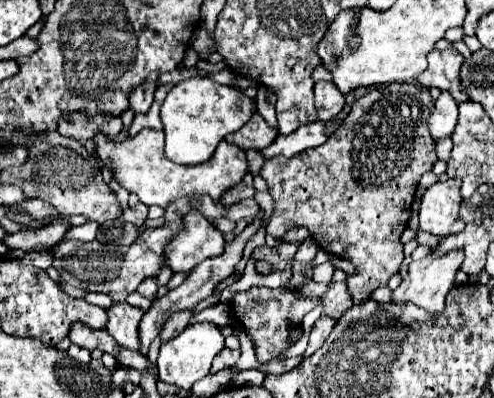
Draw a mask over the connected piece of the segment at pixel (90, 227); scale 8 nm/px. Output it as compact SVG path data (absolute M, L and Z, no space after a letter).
M86 221L84 225L74 227L66 237L74 237L74 239L80 239L80 241L92 241L92 239L96 239L98 227L100 227L100 225L98 225L96 221Z

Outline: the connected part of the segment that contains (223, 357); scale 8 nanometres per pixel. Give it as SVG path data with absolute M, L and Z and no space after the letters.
M226 347L226 351L216 357L216 361L214 361L214 365L210 369L210 374L218 373L222 369L230 369L238 361L238 357L240 357L240 349L228 349Z

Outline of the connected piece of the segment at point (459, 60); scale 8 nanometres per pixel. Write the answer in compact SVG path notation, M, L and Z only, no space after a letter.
M434 49L428 55L428 69L418 77L418 83L424 87L438 87L440 91L450 91L460 103L468 101L470 97L462 89L460 83L460 69L464 63L464 55L456 49Z

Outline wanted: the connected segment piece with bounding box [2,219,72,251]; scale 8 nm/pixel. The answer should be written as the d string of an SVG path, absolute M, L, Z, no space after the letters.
M60 219L44 229L38 231L18 231L10 233L2 239L2 243L8 249L22 249L22 251L44 251L54 247L58 241L64 239L64 235L72 229L68 219Z

